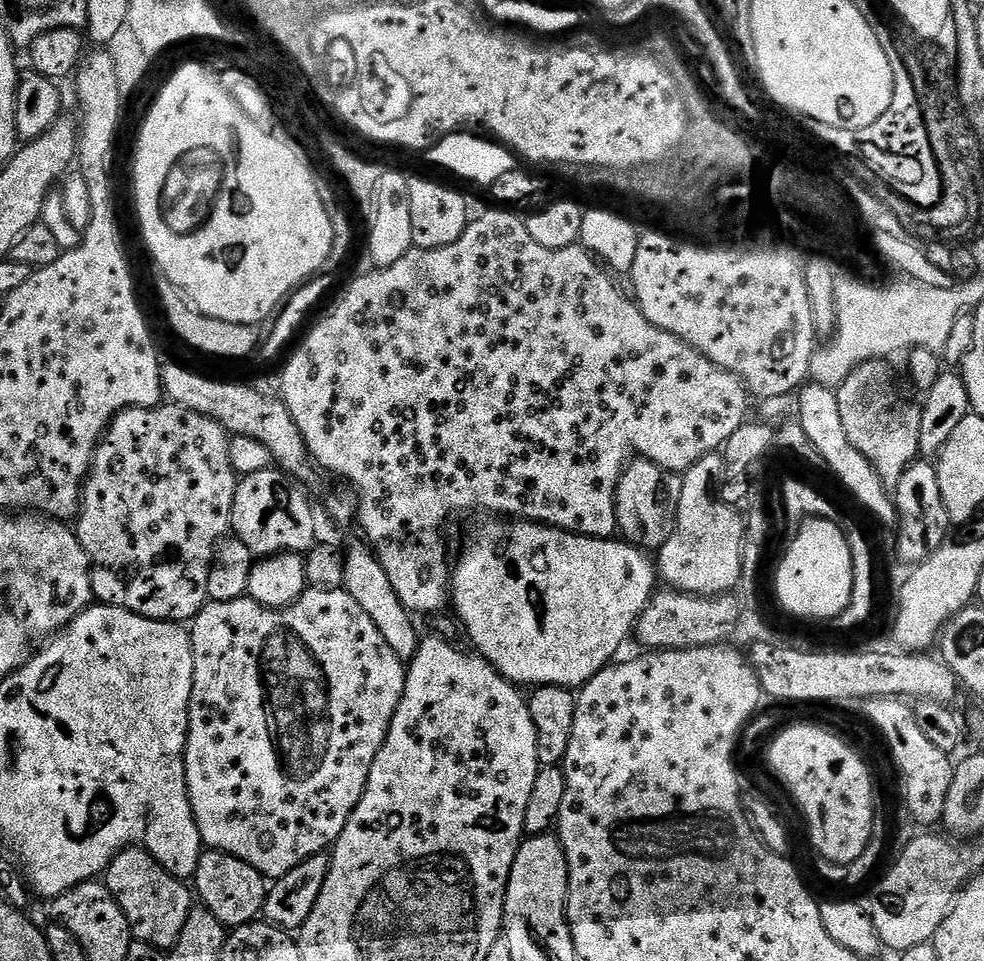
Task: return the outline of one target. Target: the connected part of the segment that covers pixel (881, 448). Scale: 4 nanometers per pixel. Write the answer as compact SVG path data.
M883 359L865 362L835 389L835 393L838 414L842 414L842 430L846 430L850 446L872 463L872 469L880 475L884 485L894 486L920 456L922 407L900 393L896 376L888 364L891 363Z

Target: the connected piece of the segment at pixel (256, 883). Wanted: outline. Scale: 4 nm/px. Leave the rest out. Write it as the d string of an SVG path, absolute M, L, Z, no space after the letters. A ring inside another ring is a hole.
M208 850L201 855L198 862L194 892L199 903L207 908L210 914L214 914L214 918L218 918L218 922L222 922L225 929L235 930L244 924L253 923L263 913L269 889L266 887L266 877L258 870L254 870L254 866L225 852Z

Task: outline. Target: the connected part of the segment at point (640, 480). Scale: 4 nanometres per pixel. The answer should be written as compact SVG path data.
M637 458L624 469L616 488L616 526L619 535L641 550L658 550L670 538L676 524L678 498L682 482L674 472L666 472L654 462Z

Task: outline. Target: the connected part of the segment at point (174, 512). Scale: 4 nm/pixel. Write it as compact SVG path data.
M171 402L161 403L159 408L128 408L118 413L104 431L104 436L96 448L92 468L88 472L88 477L84 479L84 490L80 494L80 514L74 521L74 531L92 566L93 597L101 604L130 610L142 618L171 620L179 625L195 620L205 604L209 603L208 583L216 548L221 540L232 532L232 511L237 483L238 477L230 462L230 434L218 422L214 422L214 418L198 414L194 410L186 410Z

